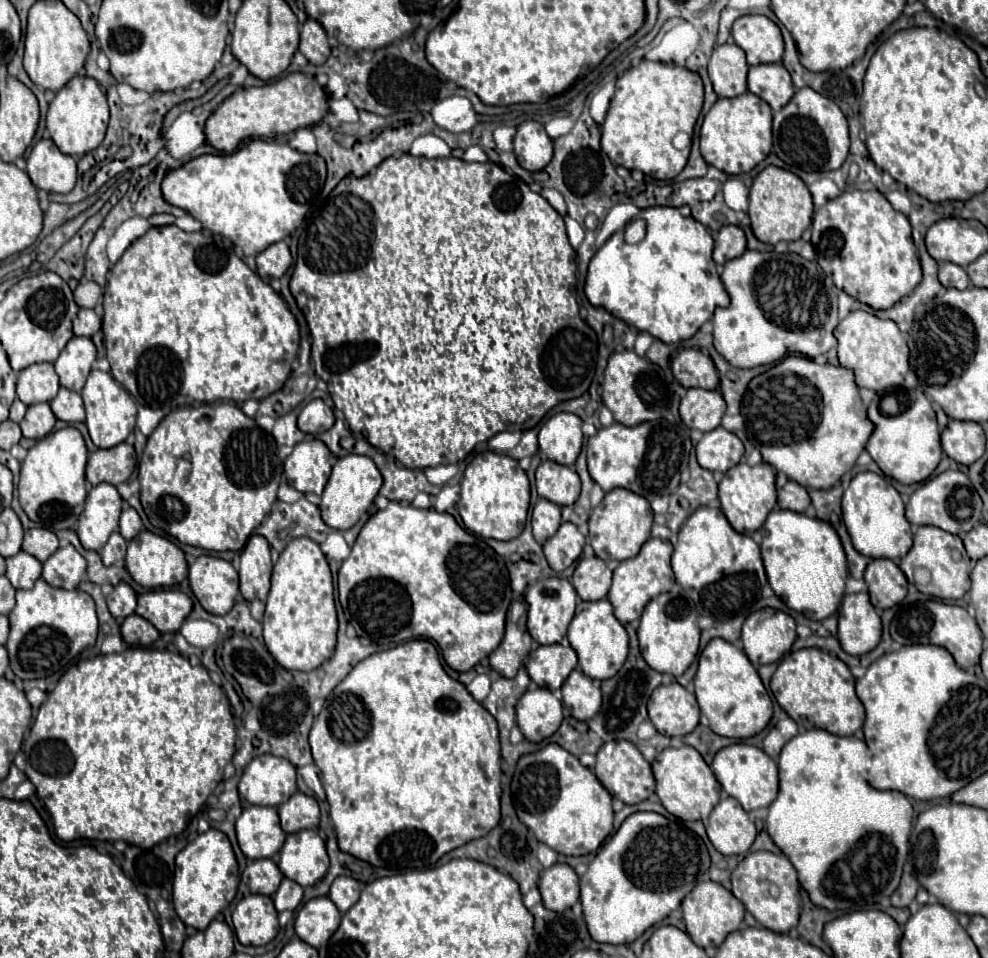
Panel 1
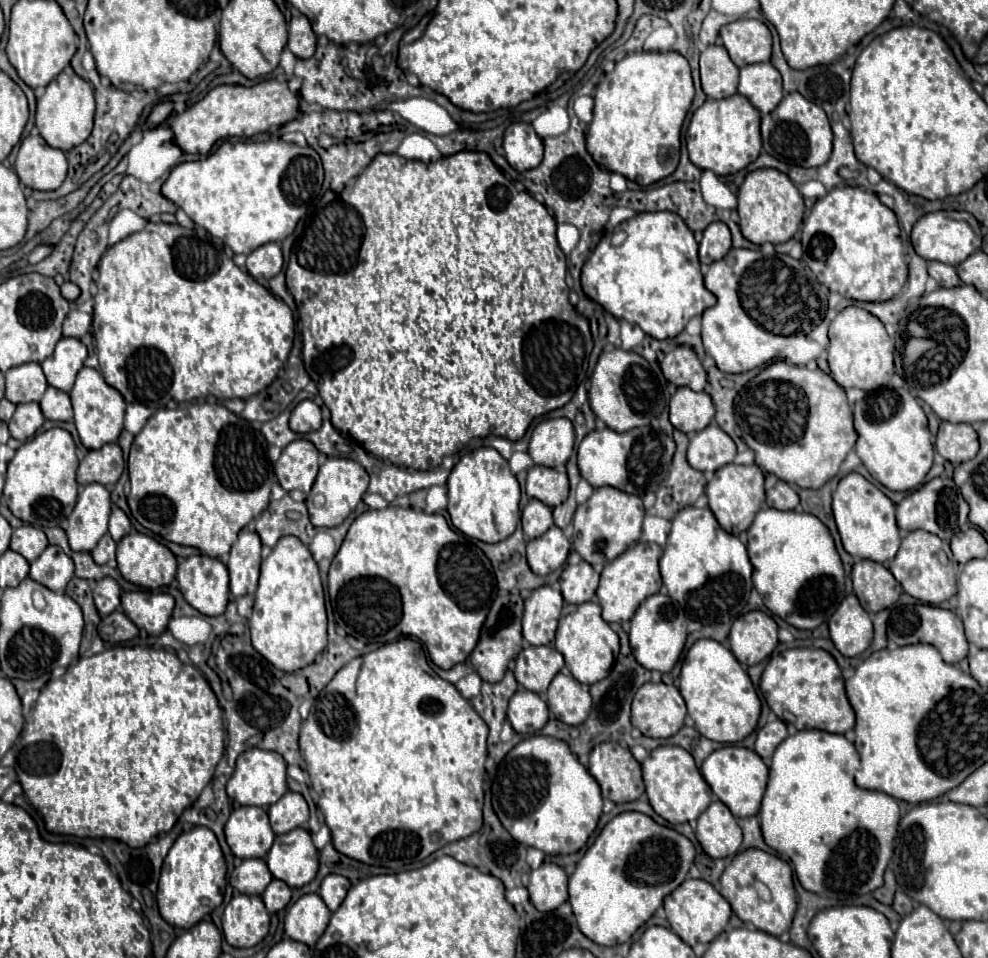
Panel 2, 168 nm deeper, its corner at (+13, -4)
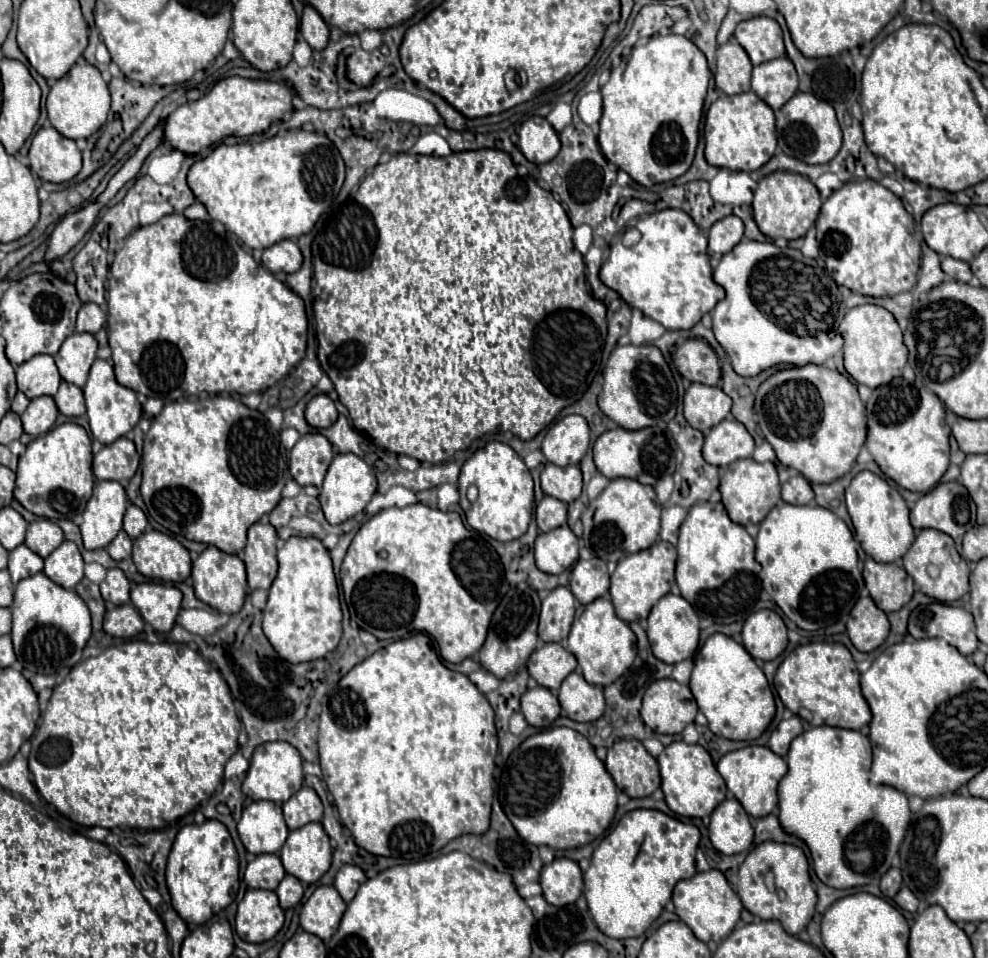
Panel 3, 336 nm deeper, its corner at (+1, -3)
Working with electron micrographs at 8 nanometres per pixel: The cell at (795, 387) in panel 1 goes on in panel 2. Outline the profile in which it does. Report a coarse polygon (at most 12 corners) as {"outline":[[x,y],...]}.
{"outline":[[774,362],[734,402],[756,464],[822,488],[856,444],[832,376]]}

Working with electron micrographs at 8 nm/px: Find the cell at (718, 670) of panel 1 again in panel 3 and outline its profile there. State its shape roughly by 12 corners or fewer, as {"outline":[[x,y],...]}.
{"outline":[[710,635],[690,691],[708,729],[758,739],[776,713],[740,643]]}

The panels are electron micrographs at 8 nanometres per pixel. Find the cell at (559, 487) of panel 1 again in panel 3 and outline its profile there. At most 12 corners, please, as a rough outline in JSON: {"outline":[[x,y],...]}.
{"outline":[[546,463],[542,491],[564,503],[582,493],[578,467]]}

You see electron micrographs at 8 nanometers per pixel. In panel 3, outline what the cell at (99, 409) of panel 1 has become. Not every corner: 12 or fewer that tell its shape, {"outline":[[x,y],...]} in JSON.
{"outline":[[96,359],[84,385],[90,431],[102,445],[134,429],[136,393]]}

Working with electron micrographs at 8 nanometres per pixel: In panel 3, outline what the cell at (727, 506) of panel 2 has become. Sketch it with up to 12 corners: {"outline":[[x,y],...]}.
{"outline":[[738,459],[720,481],[722,503],[742,527],[780,499],[774,463]]}

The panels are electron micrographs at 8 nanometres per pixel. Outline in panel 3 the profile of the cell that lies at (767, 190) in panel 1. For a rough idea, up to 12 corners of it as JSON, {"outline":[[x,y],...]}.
{"outline":[[774,171],[758,183],[754,221],[770,239],[806,235],[822,201],[810,179]]}

